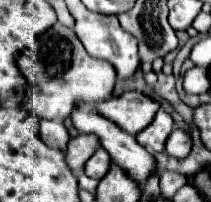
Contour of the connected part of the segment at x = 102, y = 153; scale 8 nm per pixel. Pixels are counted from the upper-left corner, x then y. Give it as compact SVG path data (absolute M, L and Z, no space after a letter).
M99 148L91 158L89 162L85 164L85 174L95 178L95 180L101 180L107 172L109 172L109 166L111 166L111 156L105 148Z

